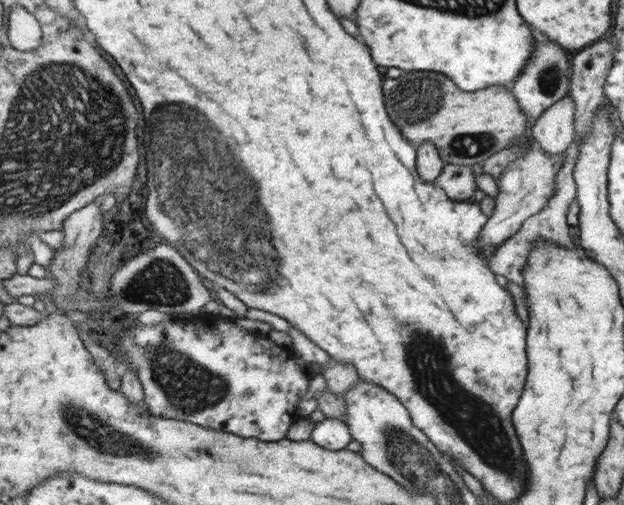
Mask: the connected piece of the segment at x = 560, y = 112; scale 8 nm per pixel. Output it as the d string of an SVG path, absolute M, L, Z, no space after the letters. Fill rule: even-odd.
M567 94L544 110L532 126L531 141L550 155L563 153L575 137L575 110Z

